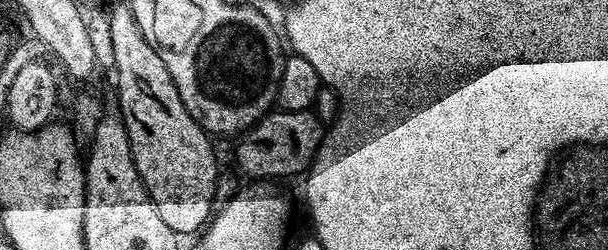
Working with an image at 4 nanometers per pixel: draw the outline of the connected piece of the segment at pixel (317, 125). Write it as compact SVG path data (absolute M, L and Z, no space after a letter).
M271 110L237 141L238 168L246 176L258 176L254 178L305 173L322 147L323 135L323 121L319 120L313 111Z

